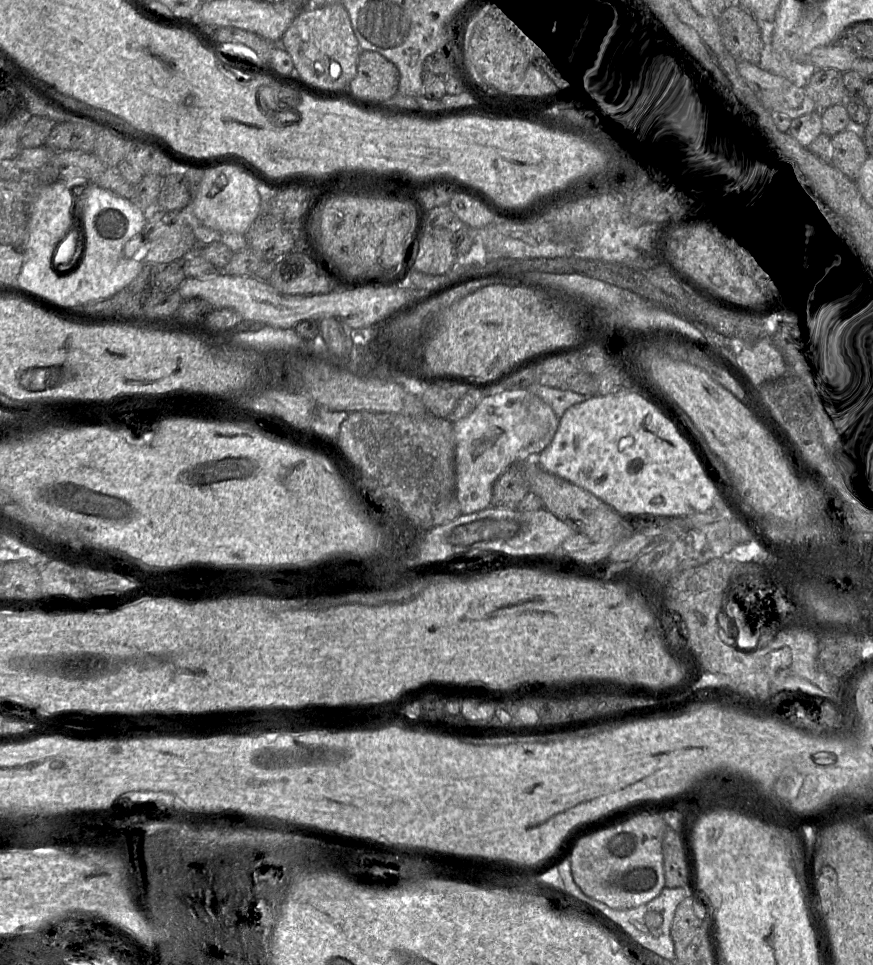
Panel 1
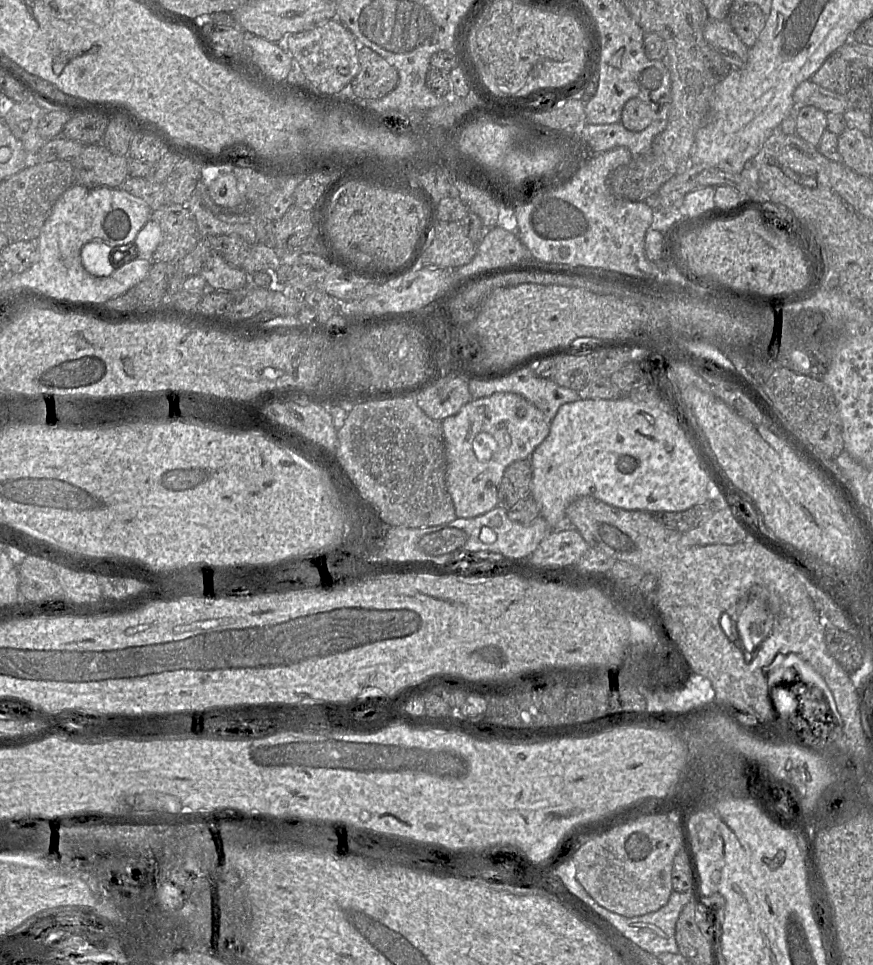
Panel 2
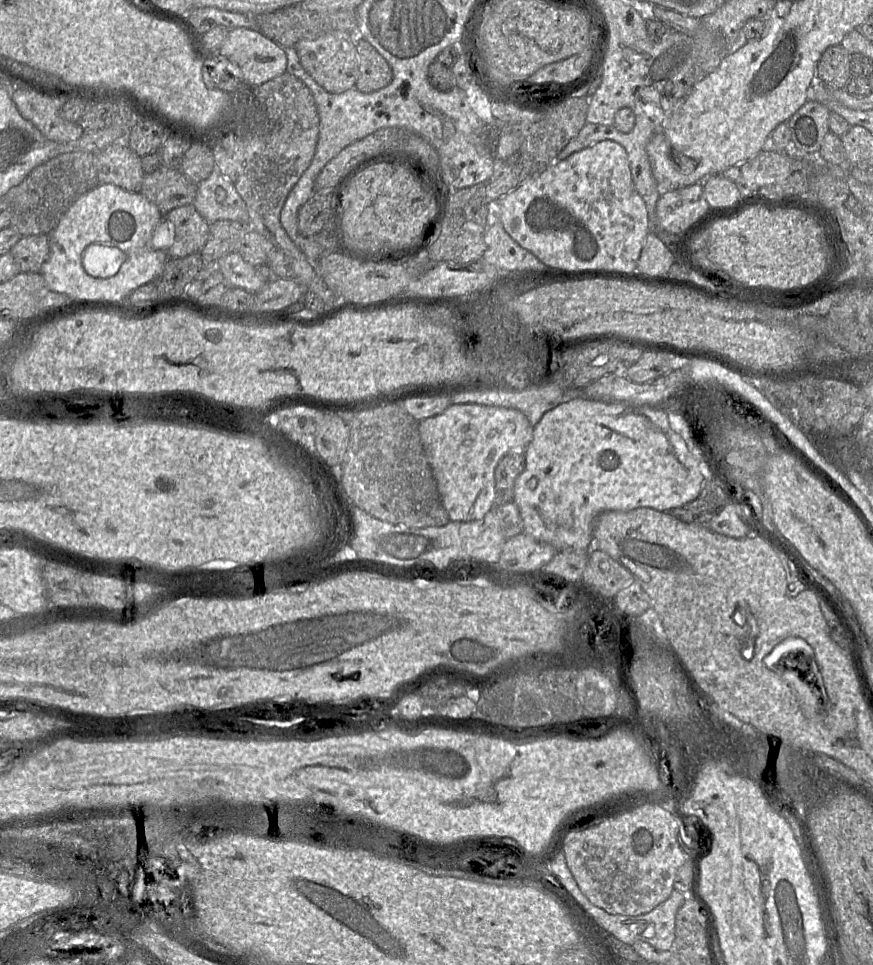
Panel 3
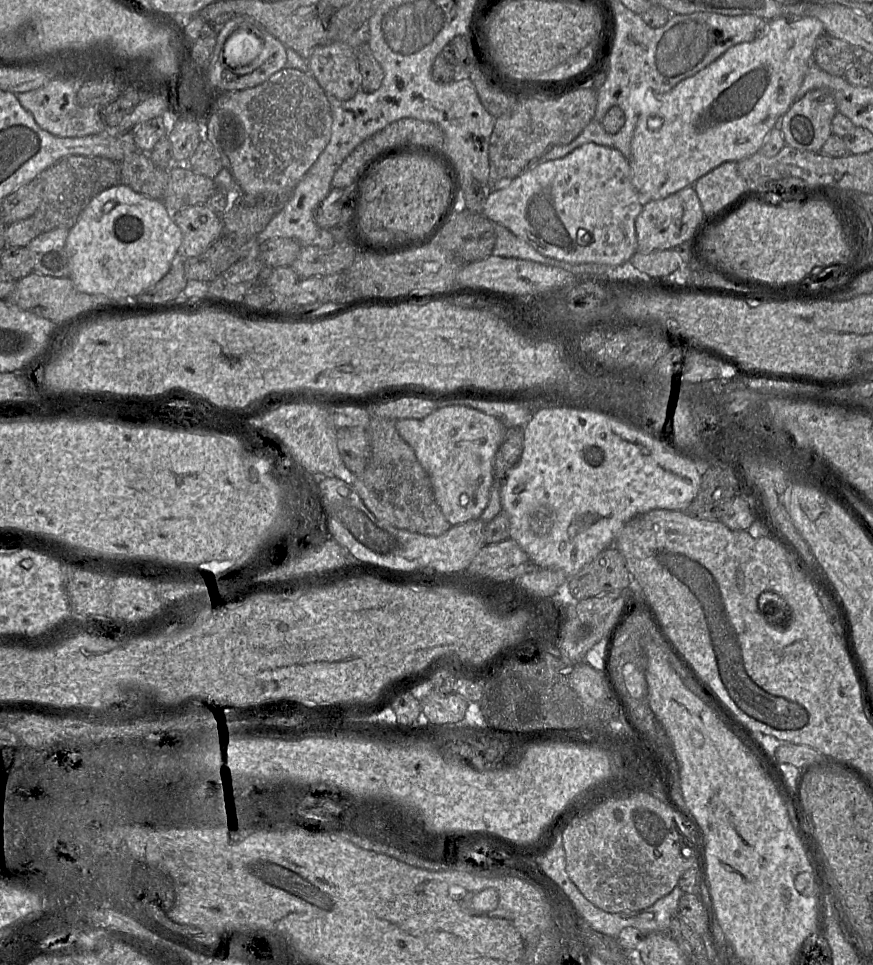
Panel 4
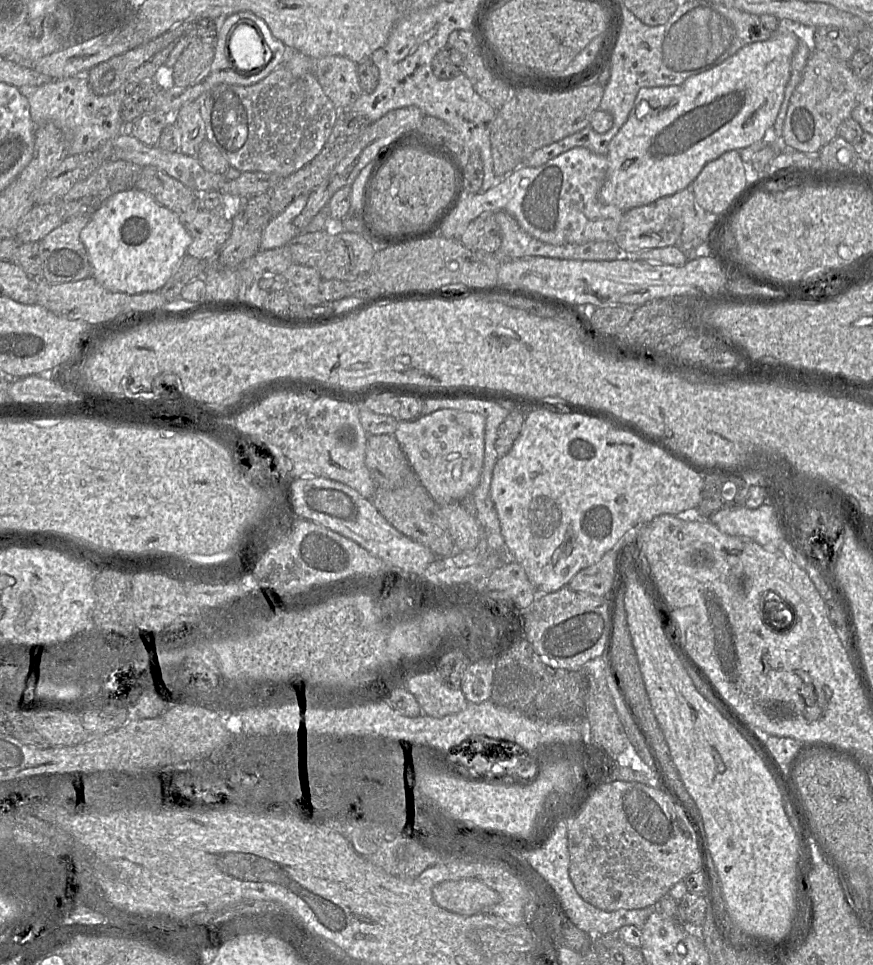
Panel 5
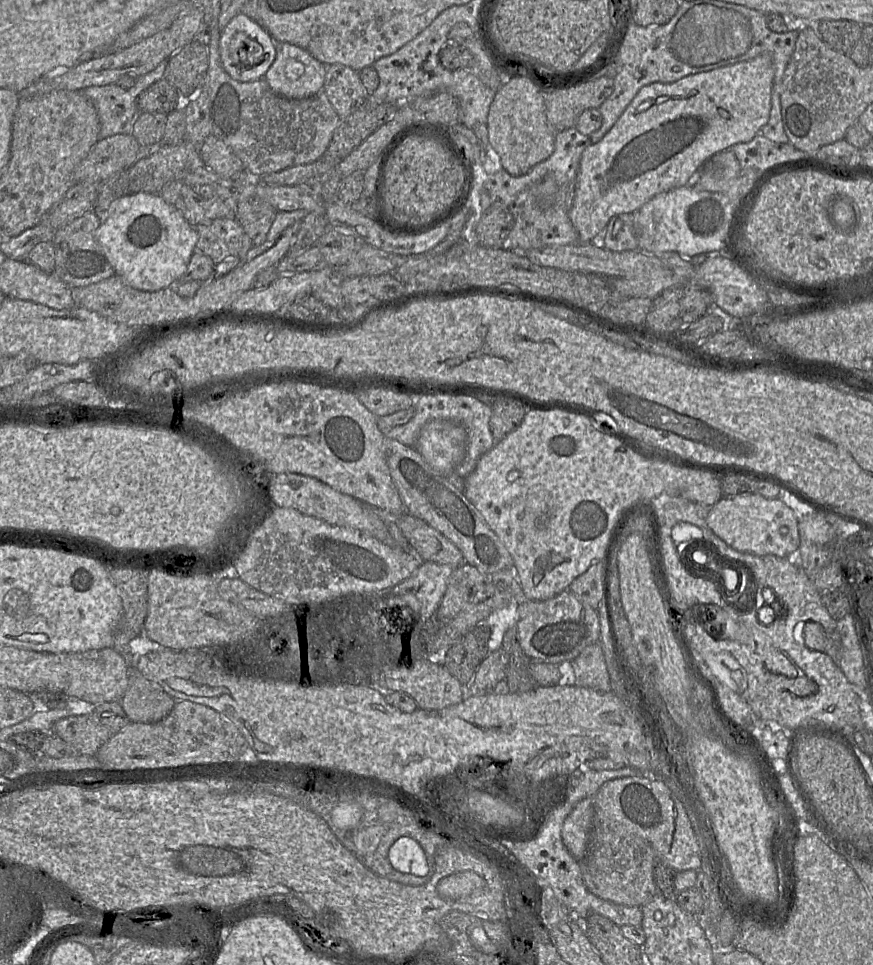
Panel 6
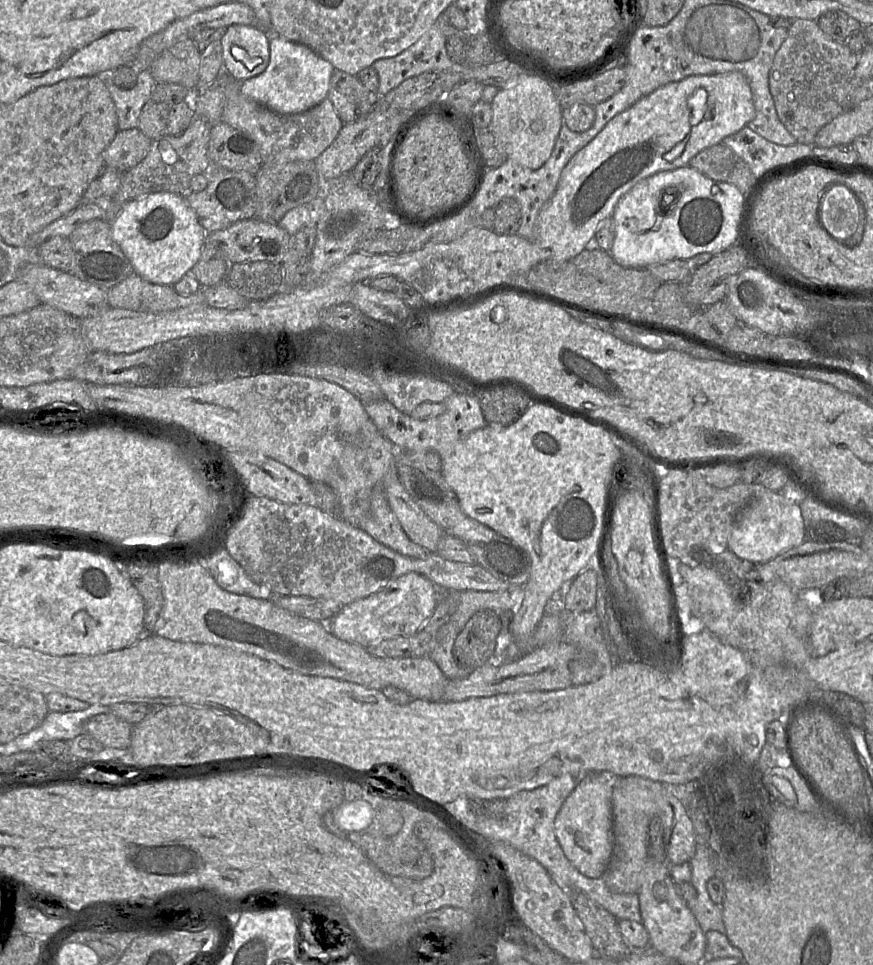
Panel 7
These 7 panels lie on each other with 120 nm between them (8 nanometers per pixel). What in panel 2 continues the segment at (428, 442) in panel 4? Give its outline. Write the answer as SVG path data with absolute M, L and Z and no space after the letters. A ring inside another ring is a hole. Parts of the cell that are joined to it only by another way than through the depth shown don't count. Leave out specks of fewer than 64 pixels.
M495 393L488 397L472 399L465 404L457 414L441 421L446 461L446 488L452 499L458 518L473 518L482 515L498 506L498 488L505 469L515 461L528 458L549 434L550 424L543 413L528 400L514 393Z

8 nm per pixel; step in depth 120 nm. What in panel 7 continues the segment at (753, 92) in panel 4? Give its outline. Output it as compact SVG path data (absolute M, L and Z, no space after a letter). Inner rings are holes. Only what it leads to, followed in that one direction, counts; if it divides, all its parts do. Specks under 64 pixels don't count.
M737 71L712 75L688 76L668 83L612 118L563 169L557 189L541 209L533 242L551 251L552 262L565 263L580 254L601 223L611 218L619 199L635 184L655 173L687 166L702 150L719 144L755 117L753 95L746 77Z

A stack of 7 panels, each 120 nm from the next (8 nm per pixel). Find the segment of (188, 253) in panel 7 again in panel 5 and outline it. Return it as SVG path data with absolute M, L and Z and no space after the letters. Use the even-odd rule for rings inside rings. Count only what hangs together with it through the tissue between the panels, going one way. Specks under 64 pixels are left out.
M135 187L113 194L105 200L81 230L80 240L92 267L91 277L109 291L126 294L158 291L175 272L192 243L190 233L174 212L159 204L150 194Z

